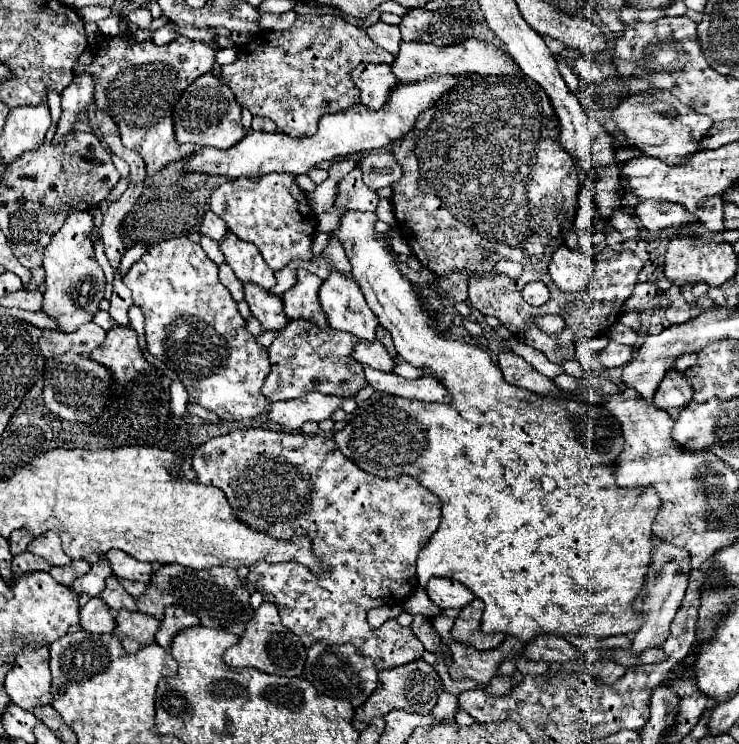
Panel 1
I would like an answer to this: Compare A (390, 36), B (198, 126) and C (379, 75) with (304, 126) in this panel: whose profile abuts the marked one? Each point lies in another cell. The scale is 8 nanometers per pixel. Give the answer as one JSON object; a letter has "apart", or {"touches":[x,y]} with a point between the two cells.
{"A":{"touches":[378,44]},"B":{"touches":[230,90]},"C":{"touches":[356,67]}}

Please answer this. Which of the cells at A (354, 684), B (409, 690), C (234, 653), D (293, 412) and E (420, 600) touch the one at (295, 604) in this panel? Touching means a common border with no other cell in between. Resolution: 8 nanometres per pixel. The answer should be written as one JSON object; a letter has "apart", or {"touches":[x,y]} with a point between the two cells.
{"A":{"touches":[343,644]},"B":{"touches":[400,665]},"C":{"touches":[284,624]},"D":{"touches":[291,432]},"E":{"touches":[409,594]}}

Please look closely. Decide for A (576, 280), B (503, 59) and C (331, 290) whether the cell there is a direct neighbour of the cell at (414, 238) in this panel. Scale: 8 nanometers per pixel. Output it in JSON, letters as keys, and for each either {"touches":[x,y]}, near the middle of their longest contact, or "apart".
{"A":{"touches":[548,271]},"B":{"touches":[489,74]},"C":"apart"}

